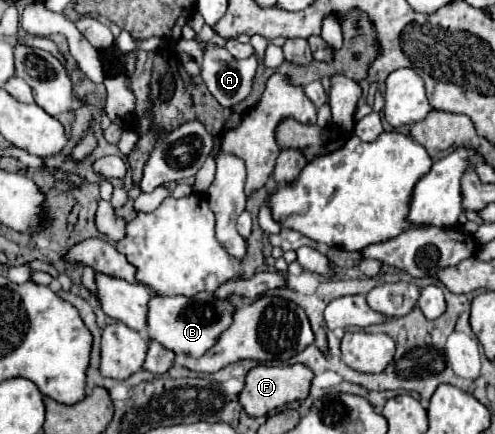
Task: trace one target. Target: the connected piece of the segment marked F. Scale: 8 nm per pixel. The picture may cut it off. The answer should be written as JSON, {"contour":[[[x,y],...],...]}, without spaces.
{"contour":[[[296,363],[296,365],[290,365],[290,367],[258,365],[258,367],[250,369],[250,373],[246,375],[246,387],[240,393],[240,405],[246,409],[246,413],[250,417],[268,415],[272,409],[278,409],[286,403],[306,399],[308,393],[310,393],[312,379],[314,379],[314,373],[308,367],[304,367],[302,363]]]}

